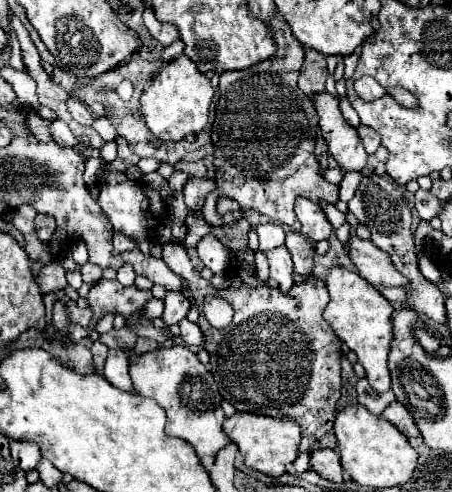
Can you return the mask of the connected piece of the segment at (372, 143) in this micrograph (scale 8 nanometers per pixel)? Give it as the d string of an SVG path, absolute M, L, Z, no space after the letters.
M360 125L356 131L358 131L360 141L362 141L362 145L364 145L364 149L366 149L368 153L374 153L374 151L380 147L380 139L378 139L378 133L376 133L374 129Z

